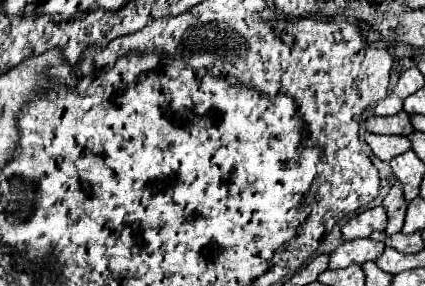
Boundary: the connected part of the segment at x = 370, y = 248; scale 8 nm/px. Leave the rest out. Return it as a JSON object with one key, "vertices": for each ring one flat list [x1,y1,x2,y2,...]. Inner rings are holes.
{"vertices":[[359,238,353,242,343,242,331,256,329,256,329,268,347,268,351,264,365,264,369,260,377,260,385,250,383,242,375,242,371,238]]}

